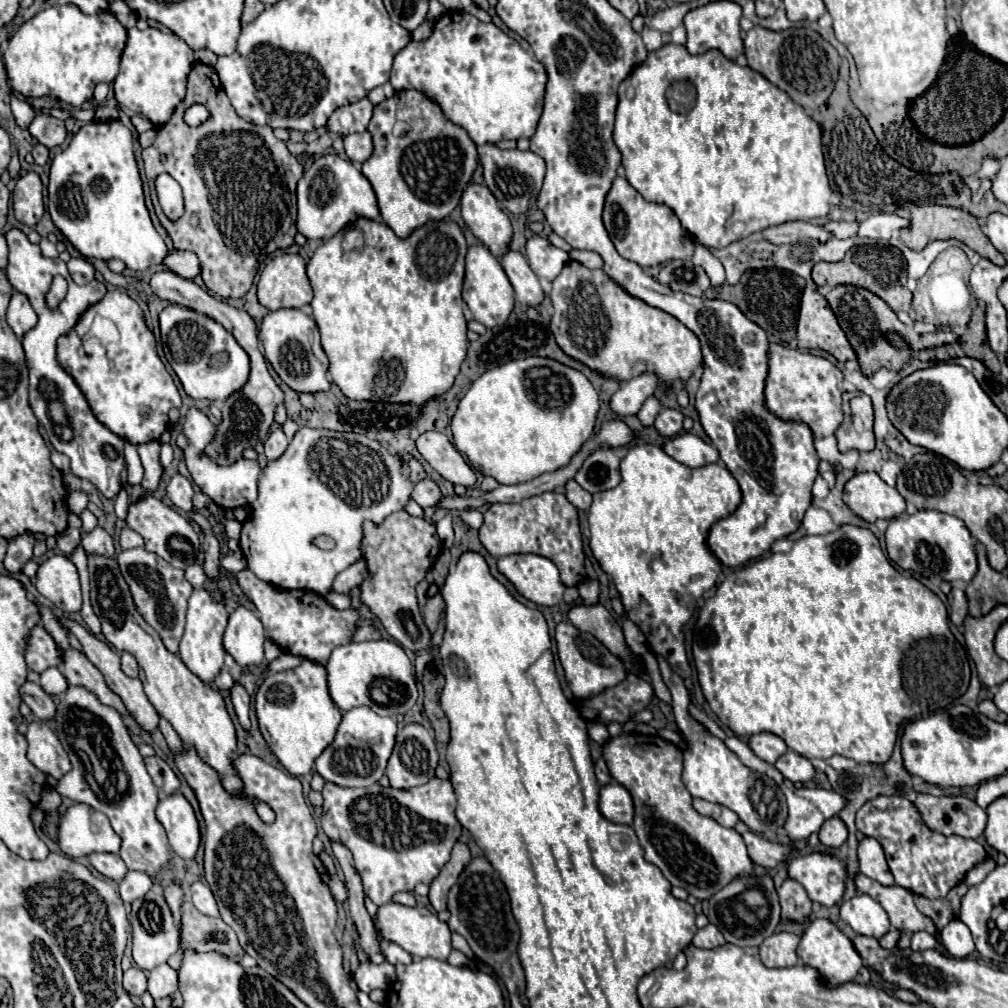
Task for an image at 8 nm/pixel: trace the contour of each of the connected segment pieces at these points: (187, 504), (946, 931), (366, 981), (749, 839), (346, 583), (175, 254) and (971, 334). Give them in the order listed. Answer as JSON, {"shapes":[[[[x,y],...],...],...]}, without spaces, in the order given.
{"shapes":[[[[174,475],[172,477],[172,481],[168,483],[168,499],[170,499],[170,503],[174,505],[174,507],[178,507],[178,509],[182,509],[182,511],[192,511],[194,507],[192,507],[192,495],[194,495],[194,489],[192,489],[192,485],[190,485],[190,481],[186,479],[186,477],[182,477],[182,475]]],[[[952,919],[940,933],[940,941],[946,947],[946,951],[952,957],[968,957],[970,953],[974,953],[974,941],[972,941],[972,933],[970,929],[960,921],[960,919]]],[[[362,961],[358,965],[358,969],[354,971],[354,979],[364,993],[370,993],[372,989],[386,991],[392,985],[392,981],[396,981],[396,975],[394,975],[394,967],[388,961],[380,963],[380,965],[376,965],[372,961]]],[[[744,831],[742,839],[746,843],[748,849],[748,857],[752,859],[752,863],[764,867],[764,869],[772,869],[778,863],[790,859],[790,849],[780,845],[780,843],[770,843],[768,839],[752,833],[752,831]]],[[[360,559],[360,561],[352,563],[346,571],[342,571],[336,577],[336,581],[332,585],[332,591],[336,591],[336,593],[348,593],[350,589],[358,587],[364,581],[364,577],[368,577],[368,565],[366,565],[364,559]]],[[[172,251],[166,255],[164,265],[184,279],[194,279],[200,275],[200,259],[192,251]]],[[[978,303],[978,307],[972,313],[972,319],[968,323],[966,333],[958,341],[968,357],[974,357],[978,361],[984,361],[984,365],[990,371],[1000,371],[1000,361],[998,355],[990,349],[988,339],[986,339],[986,325],[984,325],[984,305]]]]}

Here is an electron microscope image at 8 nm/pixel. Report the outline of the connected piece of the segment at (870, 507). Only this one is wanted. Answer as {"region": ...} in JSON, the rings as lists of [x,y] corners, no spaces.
{"region":[[[856,473],[844,487],[844,503],[864,521],[894,519],[906,511],[904,497],[890,485],[886,485],[878,473]]]}

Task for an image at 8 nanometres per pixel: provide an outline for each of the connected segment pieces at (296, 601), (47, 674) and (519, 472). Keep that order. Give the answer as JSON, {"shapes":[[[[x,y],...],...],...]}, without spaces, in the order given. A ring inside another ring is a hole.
{"shapes":[[[[242,569],[236,575],[236,583],[242,593],[256,605],[258,617],[268,629],[270,639],[286,653],[316,661],[320,665],[328,663],[328,657],[334,647],[348,645],[354,637],[358,611],[356,609],[334,609],[320,593],[316,591],[288,591],[274,587],[266,581],[260,581],[250,569]]],[[[50,667],[40,675],[40,685],[48,695],[60,695],[64,693],[64,689],[68,689],[66,677],[56,667]]],[[[542,357],[510,361],[478,377],[460,399],[452,417],[454,445],[474,471],[494,477],[500,485],[520,485],[546,471],[564,467],[592,435],[598,407],[598,393],[580,371]],[[534,367],[558,367],[558,373],[574,383],[574,401],[562,409],[542,409],[530,401],[526,371]]]]}

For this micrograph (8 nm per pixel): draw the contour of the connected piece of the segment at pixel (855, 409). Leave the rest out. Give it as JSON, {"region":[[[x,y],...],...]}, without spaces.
{"region":[[[852,391],[842,395],[844,401],[844,423],[836,431],[838,449],[846,453],[850,449],[856,451],[872,451],[874,449],[874,433],[872,433],[872,403],[870,397]]]}

